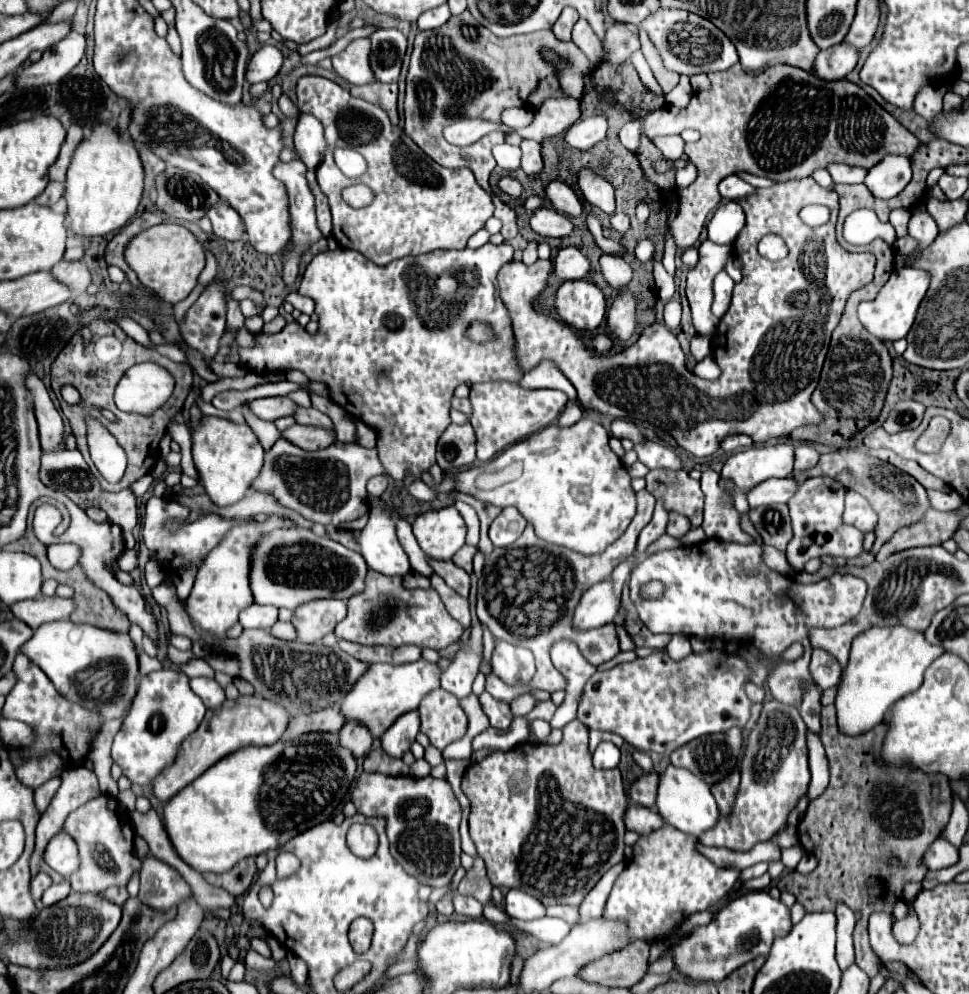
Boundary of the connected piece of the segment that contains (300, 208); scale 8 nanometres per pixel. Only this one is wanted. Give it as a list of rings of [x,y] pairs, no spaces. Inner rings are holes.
[[[295,160],[295,162],[277,162],[275,164],[275,178],[281,180],[285,186],[287,186],[287,194],[289,194],[289,212],[291,212],[291,226],[293,226],[293,238],[291,238],[291,252],[285,256],[285,268],[283,268],[283,280],[287,286],[293,286],[295,284],[295,278],[297,278],[297,264],[299,264],[299,254],[305,252],[313,242],[317,242],[321,238],[321,232],[317,228],[317,220],[315,220],[315,208],[313,208],[313,194],[309,190],[309,184],[307,184],[307,178],[305,178],[305,172],[307,172],[307,166],[301,162],[301,160]]]

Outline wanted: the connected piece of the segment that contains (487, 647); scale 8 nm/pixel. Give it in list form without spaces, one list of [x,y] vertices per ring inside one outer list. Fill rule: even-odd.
[[[481,624],[481,628],[483,628],[483,652],[485,652],[485,660],[489,662],[491,652],[493,652],[493,644],[495,644],[495,636],[487,630],[485,624]]]

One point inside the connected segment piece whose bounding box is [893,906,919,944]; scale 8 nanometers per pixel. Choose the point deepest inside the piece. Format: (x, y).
(905, 932)

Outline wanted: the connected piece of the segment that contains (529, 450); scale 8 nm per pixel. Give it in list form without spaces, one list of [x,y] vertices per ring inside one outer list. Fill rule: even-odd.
[[[581,418],[573,426],[551,424],[509,446],[491,462],[451,476],[457,492],[497,508],[515,506],[521,516],[533,524],[537,538],[587,556],[601,554],[613,544],[625,532],[637,508],[631,476],[609,448],[607,430],[589,418]],[[515,464],[519,464],[517,480],[505,482],[493,490],[481,490],[477,486],[477,476],[481,472],[497,472]]]

